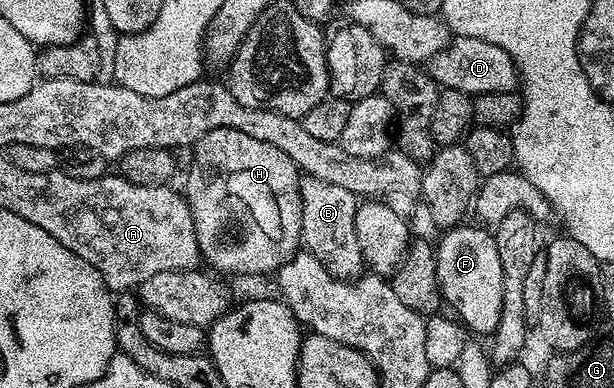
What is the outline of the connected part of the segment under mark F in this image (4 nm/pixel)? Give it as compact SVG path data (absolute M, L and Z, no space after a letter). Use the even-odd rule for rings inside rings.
M461 223L439 234L440 242L434 245L436 278L443 304L453 309L460 325L469 334L491 335L498 327L502 310L502 264L493 234L468 224Z

